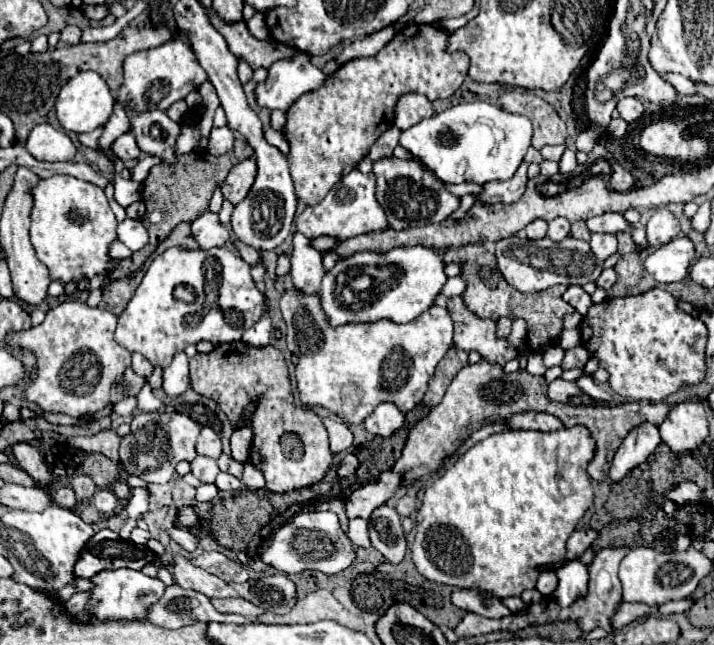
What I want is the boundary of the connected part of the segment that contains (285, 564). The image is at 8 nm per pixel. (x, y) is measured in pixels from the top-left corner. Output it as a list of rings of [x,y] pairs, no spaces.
[[[307,511],[299,513],[291,523],[275,531],[271,545],[261,553],[261,561],[287,575],[295,575],[305,569],[315,569],[325,575],[335,575],[347,569],[355,561],[355,551],[351,549],[347,535],[339,527],[339,519],[335,513]]]

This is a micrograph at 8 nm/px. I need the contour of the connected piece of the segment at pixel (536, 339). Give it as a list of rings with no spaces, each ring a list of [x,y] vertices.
[[[465,245],[457,249],[449,249],[445,259],[451,259],[455,263],[461,263],[461,277],[467,283],[465,293],[461,295],[465,299],[465,307],[473,311],[475,315],[481,315],[483,319],[499,319],[499,317],[509,317],[509,319],[525,319],[527,323],[527,341],[529,347],[537,353],[549,349],[559,333],[563,331],[563,315],[571,313],[573,307],[561,299],[561,295],[567,291],[567,287],[549,287],[545,291],[535,291],[535,293],[521,293],[503,279],[495,255],[487,251],[485,245]]]

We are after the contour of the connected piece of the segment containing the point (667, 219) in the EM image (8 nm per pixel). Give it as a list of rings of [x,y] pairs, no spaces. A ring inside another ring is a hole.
[[[659,209],[649,219],[645,231],[647,231],[649,247],[657,249],[663,243],[669,243],[681,229],[679,229],[679,221],[677,221],[677,217],[673,213],[669,213],[667,209]]]

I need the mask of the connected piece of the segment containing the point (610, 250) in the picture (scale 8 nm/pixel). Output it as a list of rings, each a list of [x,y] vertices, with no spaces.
[[[593,233],[589,247],[597,259],[605,261],[607,257],[611,257],[617,251],[617,237],[609,235],[609,233]]]

